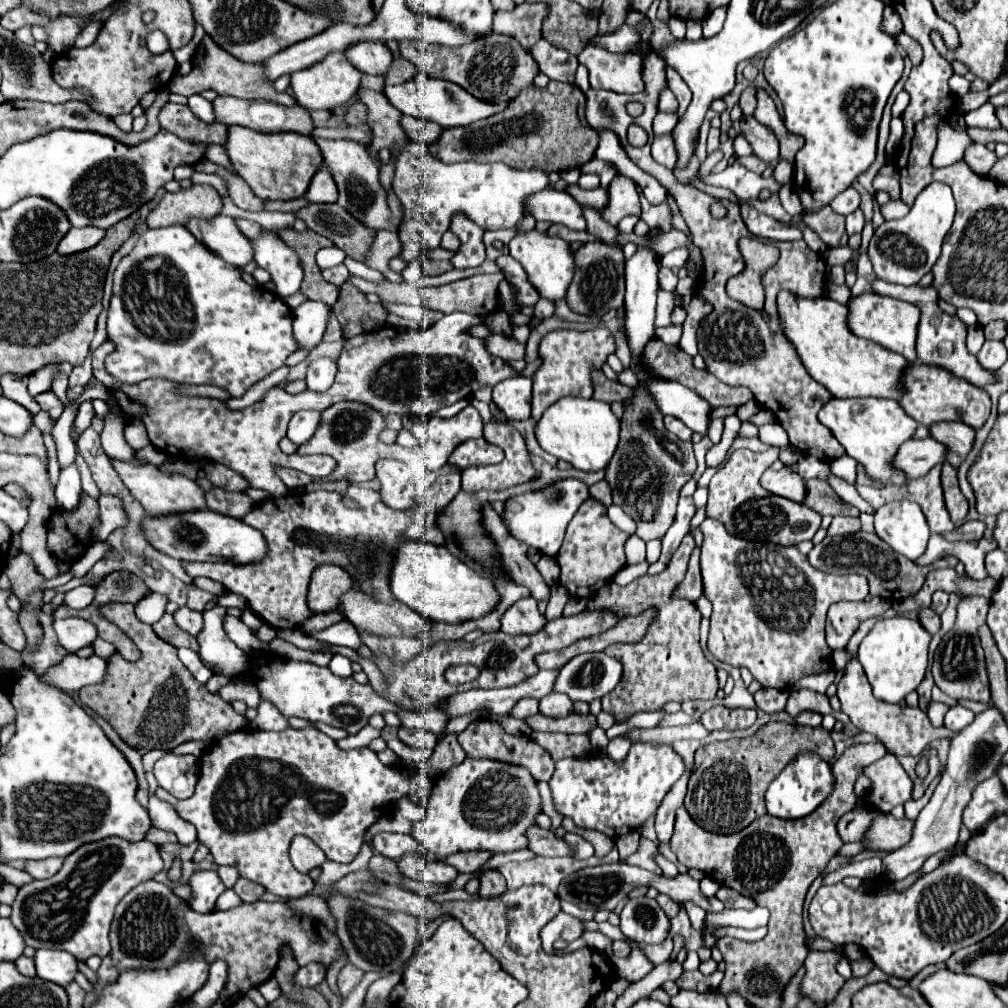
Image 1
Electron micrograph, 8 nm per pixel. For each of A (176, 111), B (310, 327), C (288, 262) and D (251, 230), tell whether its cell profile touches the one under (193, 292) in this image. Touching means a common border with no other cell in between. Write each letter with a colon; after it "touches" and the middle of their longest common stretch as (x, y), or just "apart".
A: apart
B: touches (292, 330)
C: touches (278, 295)
D: apart

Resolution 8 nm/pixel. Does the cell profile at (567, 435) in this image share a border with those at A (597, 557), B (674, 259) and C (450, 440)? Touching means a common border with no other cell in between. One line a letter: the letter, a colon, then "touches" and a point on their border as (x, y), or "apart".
A: apart
B: apart
C: apart

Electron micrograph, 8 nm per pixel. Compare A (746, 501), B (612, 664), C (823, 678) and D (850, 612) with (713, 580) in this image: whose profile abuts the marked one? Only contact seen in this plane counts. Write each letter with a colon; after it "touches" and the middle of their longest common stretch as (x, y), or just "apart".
A: touches (747, 539)
B: apart
C: touches (819, 672)
D: touches (826, 616)

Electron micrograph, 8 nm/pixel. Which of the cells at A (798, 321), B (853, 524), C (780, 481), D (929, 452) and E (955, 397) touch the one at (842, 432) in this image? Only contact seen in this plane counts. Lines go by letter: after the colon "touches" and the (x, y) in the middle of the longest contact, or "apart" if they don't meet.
A: touches (866, 396)
B: apart
C: apart
D: touches (895, 456)
E: touches (908, 413)

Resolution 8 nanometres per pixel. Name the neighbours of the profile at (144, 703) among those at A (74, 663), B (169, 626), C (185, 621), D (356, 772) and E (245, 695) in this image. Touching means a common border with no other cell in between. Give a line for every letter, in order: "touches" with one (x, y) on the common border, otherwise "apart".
A: touches (95, 683)
B: touches (164, 639)
C: apart
D: touches (227, 734)
E: touches (223, 698)

